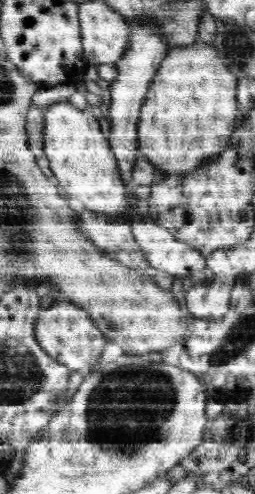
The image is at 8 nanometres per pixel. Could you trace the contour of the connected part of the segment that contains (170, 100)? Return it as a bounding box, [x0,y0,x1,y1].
[137,45,239,176]

